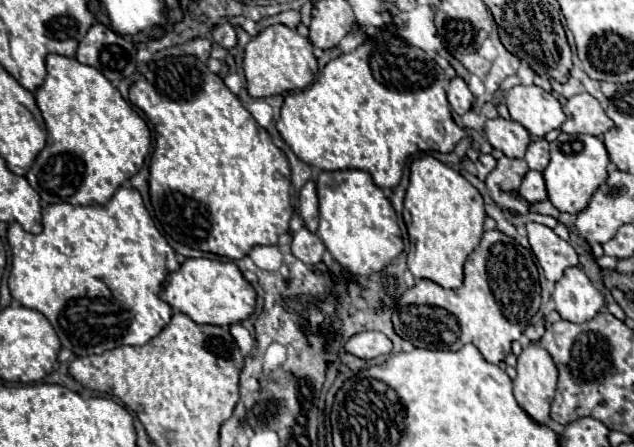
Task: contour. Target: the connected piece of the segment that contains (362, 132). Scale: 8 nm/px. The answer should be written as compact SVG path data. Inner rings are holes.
M365 43L347 55L331 59L319 79L305 91L289 93L277 121L277 131L291 151L311 167L321 171L361 169L373 177L377 187L395 189L409 157L431 151L451 153L455 145L467 137L467 131L451 117L445 85L447 77L443 69L421 49L391 43Z

